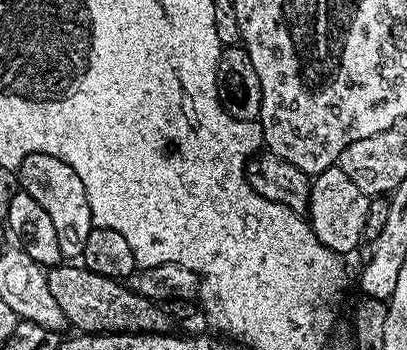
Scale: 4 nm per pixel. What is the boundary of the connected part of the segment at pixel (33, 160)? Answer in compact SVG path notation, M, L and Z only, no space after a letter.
M31 153L24 157L17 170L19 189L33 197L49 214L57 233L57 245L62 256L67 259L76 253L82 254L83 246L93 236L91 224L91 198L85 191L85 183L81 175L73 171L69 163L60 157L48 153Z

